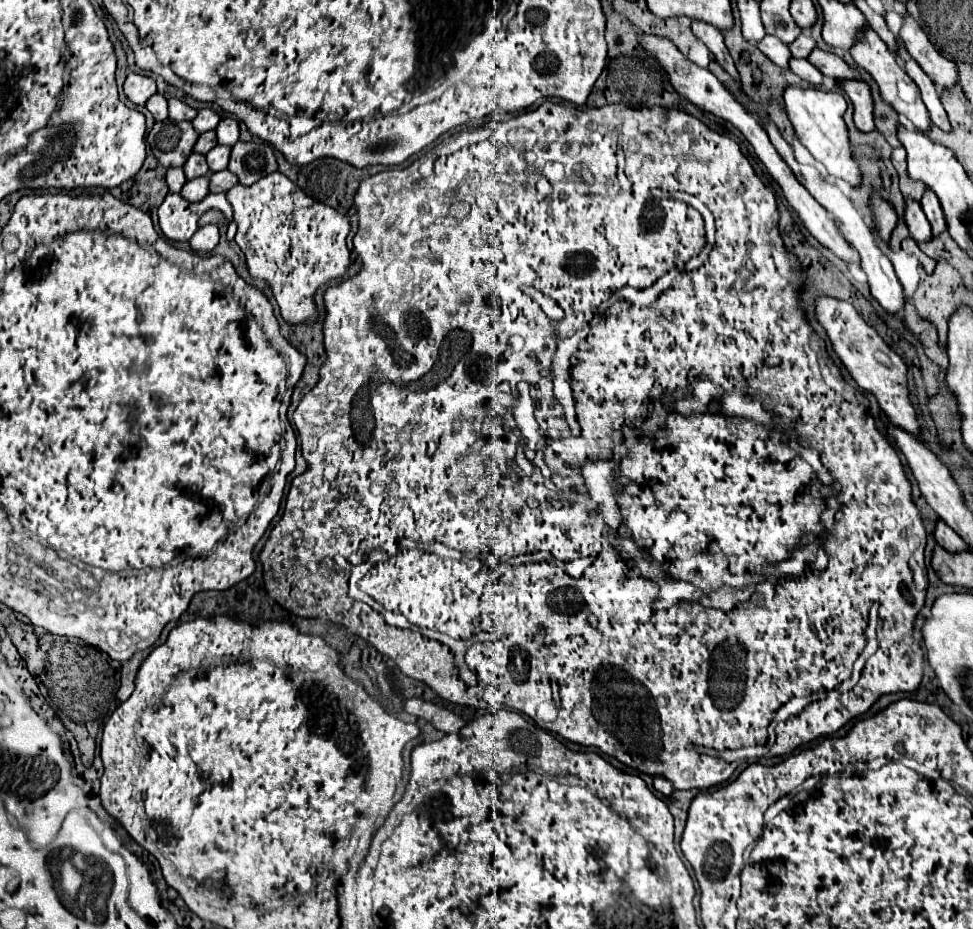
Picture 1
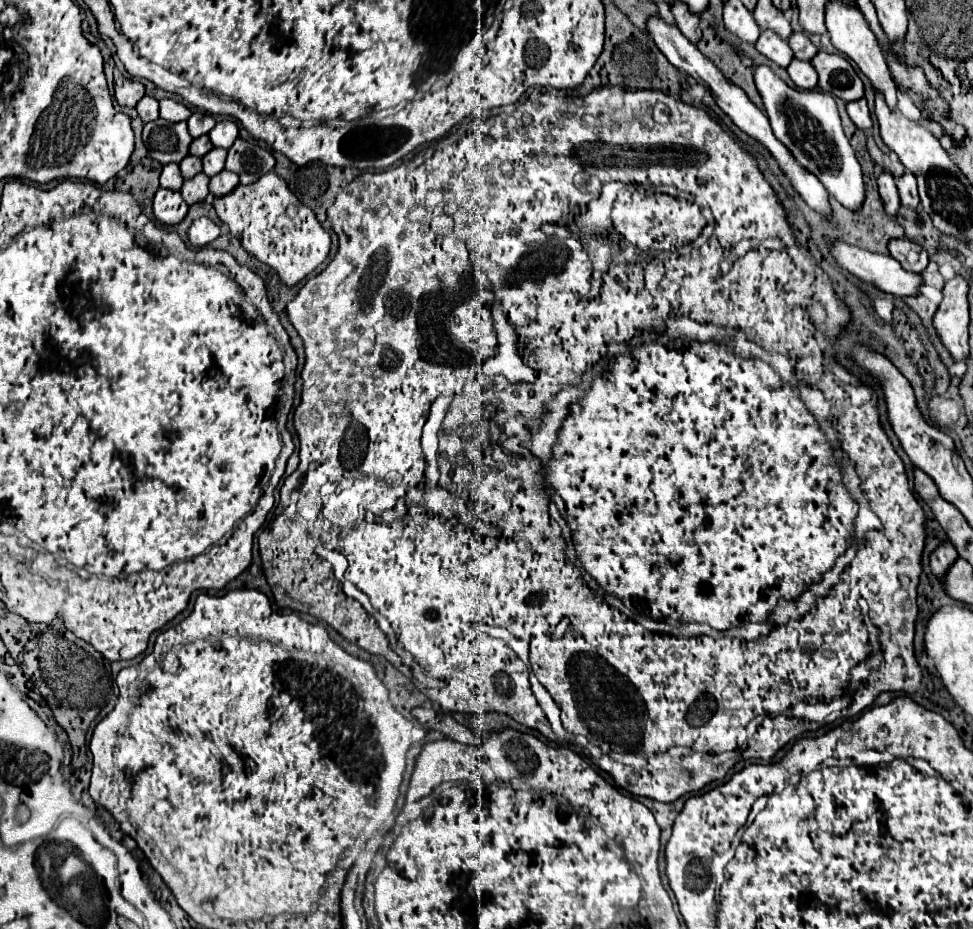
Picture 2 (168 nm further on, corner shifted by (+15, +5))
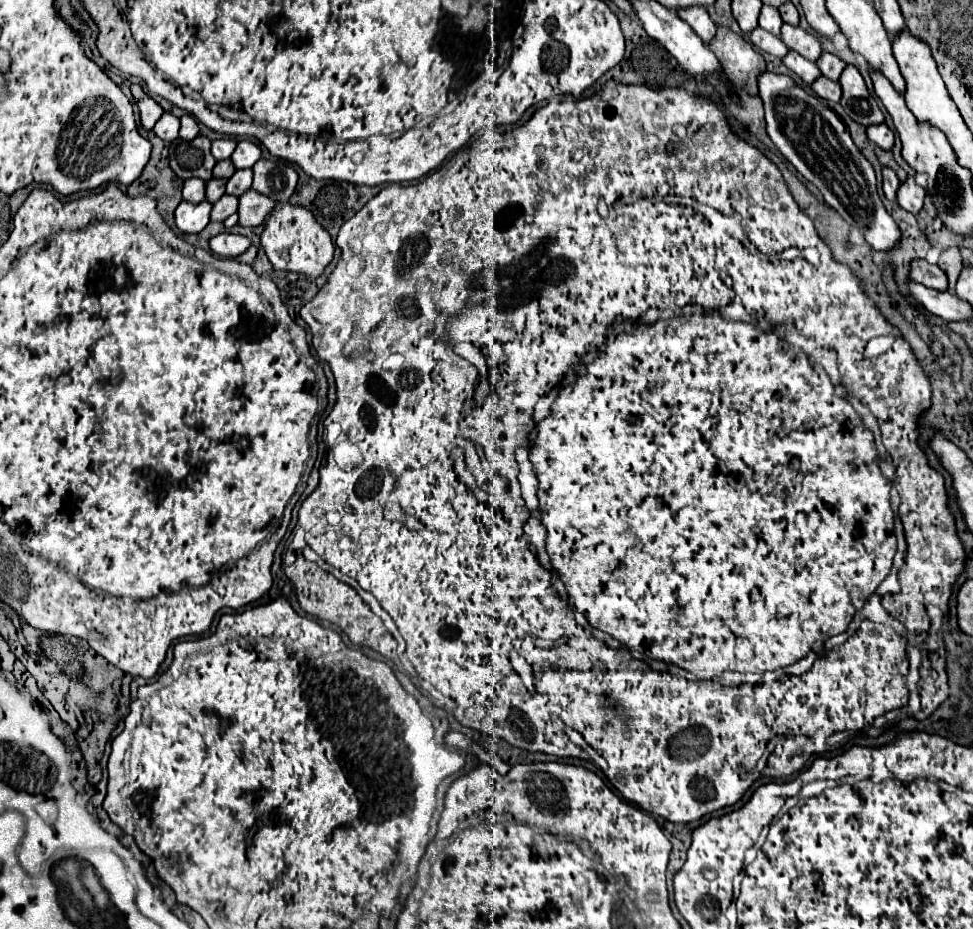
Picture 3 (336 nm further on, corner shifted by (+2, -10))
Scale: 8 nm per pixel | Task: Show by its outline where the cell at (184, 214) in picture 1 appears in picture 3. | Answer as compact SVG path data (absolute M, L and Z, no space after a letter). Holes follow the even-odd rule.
M183 201L177 211L175 211L175 221L177 221L177 227L183 231L183 233L201 233L207 223L209 223L209 213L211 213L211 203L209 201L203 201L199 205L195 203L187 203Z

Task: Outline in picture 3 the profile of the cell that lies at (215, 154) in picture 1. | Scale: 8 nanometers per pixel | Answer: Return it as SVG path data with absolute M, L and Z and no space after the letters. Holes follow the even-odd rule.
M239 169L229 181L227 181L227 193L241 197L245 191L251 189L253 183L253 171L251 169Z

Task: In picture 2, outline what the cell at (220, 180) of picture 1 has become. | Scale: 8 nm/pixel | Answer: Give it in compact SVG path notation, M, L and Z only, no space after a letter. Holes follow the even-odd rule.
M222 170L222 172L218 172L216 176L210 178L208 188L214 196L222 196L222 194L228 194L232 188L236 188L236 184L238 184L238 176L234 172Z

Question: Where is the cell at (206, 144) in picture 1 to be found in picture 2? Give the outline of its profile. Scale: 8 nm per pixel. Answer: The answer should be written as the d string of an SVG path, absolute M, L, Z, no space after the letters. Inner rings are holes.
M208 136L194 138L194 140L192 140L192 144L190 144L190 154L198 156L198 158L202 158L202 156L204 156L204 152L208 152L208 150L212 150L212 142L208 140Z

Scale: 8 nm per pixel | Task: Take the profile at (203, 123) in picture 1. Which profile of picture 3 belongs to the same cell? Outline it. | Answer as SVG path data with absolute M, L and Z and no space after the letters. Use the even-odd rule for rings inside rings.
M217 139L217 141L213 141L211 151L217 161L223 161L223 159L231 159L235 147L237 147L235 139Z

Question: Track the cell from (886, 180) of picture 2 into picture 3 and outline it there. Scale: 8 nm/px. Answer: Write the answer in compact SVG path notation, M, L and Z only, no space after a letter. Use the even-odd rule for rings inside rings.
M883 167L883 191L885 191L885 197L889 201L895 201L897 187L899 187L899 179L897 179L895 171L889 167Z

